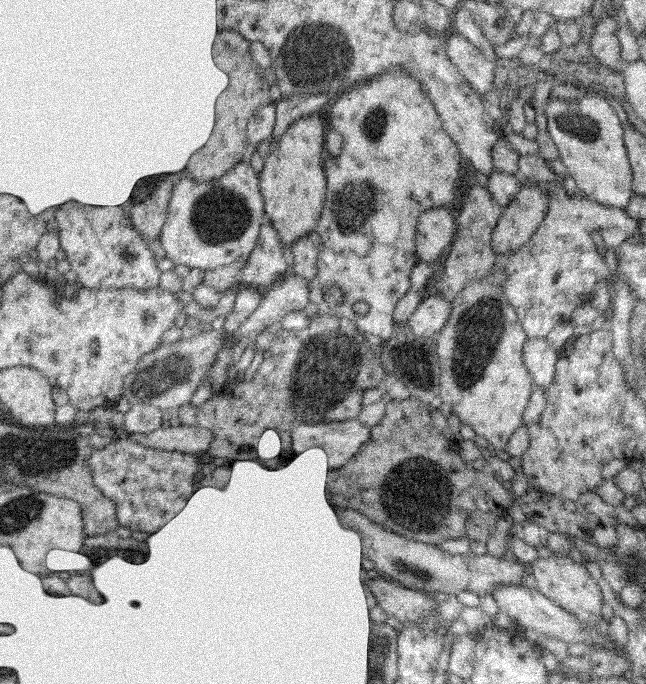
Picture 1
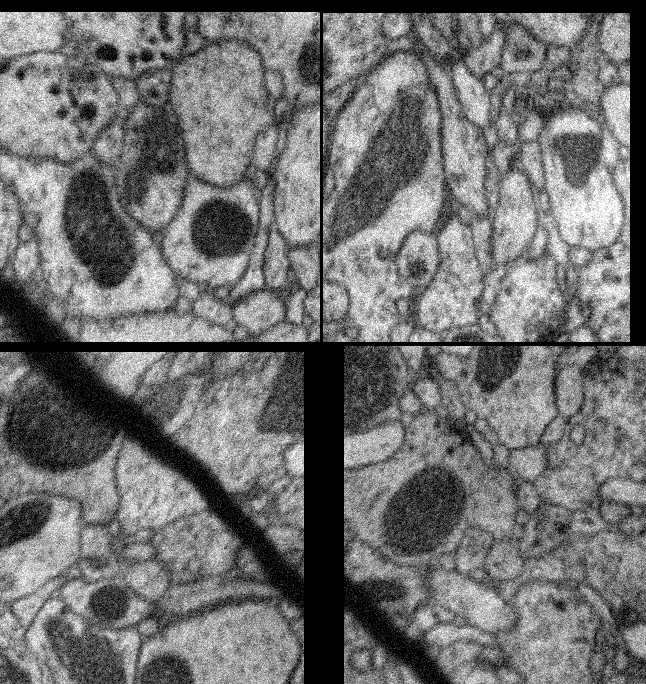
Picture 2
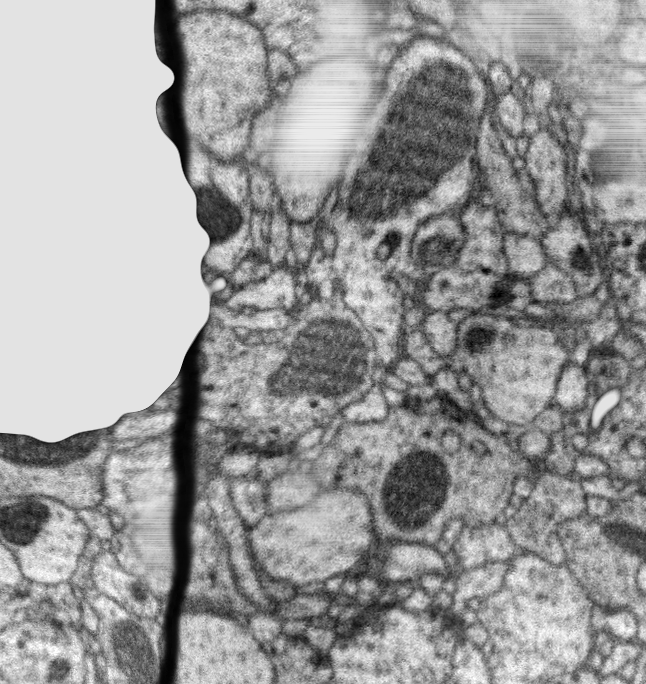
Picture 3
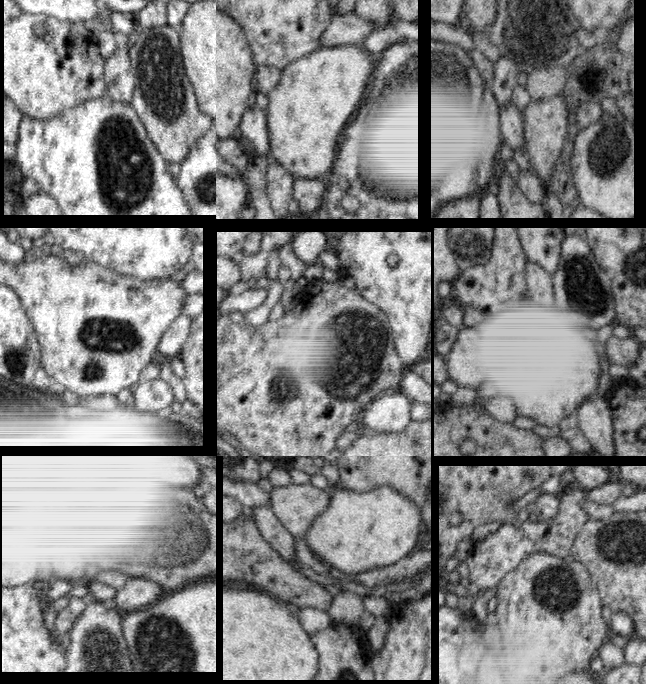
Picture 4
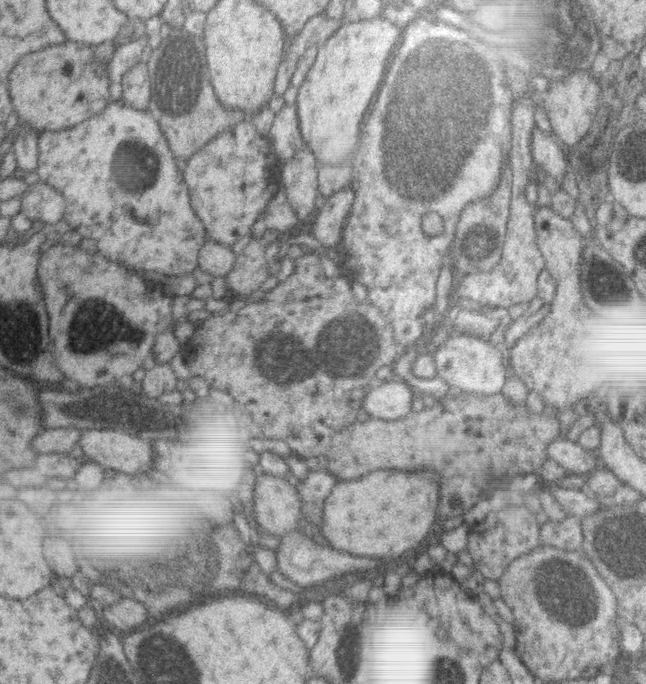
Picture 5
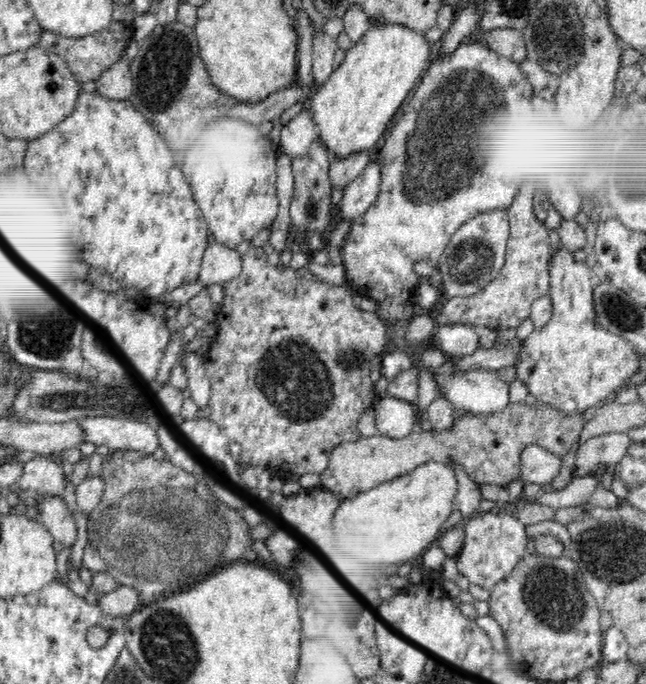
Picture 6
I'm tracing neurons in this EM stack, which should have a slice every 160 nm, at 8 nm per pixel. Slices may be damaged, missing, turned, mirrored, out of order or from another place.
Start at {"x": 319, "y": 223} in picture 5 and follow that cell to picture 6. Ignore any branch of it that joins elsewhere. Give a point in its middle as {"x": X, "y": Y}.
{"x": 360, "y": 196}

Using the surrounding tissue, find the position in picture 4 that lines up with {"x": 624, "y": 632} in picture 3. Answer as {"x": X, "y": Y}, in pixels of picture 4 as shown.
{"x": 625, "y": 627}

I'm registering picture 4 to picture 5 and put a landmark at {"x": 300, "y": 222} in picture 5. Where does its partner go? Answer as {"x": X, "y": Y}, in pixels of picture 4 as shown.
{"x": 287, "y": 213}

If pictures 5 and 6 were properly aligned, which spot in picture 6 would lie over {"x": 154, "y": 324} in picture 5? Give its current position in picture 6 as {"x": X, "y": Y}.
{"x": 157, "y": 350}

